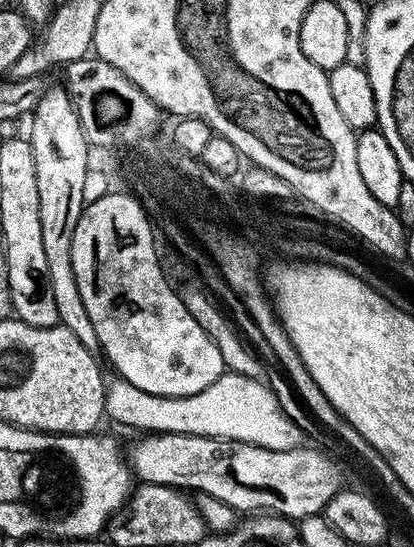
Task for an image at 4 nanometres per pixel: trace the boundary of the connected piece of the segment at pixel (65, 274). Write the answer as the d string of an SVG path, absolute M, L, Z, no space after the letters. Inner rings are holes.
M58 87L58 89L47 88L43 92L42 97L38 101L38 106L33 109L32 119L34 122L30 125L30 134L28 140L32 147L32 155L36 159L36 191L40 195L40 236L44 242L44 256L48 259L48 279L52 279L52 295L56 299L56 311L58 312L58 319L61 325L68 331L72 331L72 335L76 335L76 339L80 339L80 343L84 343L84 347L92 354L99 352L100 346L98 344L98 336L92 327L92 319L88 315L88 311L84 311L84 299L80 299L80 287L76 287L76 271L72 271L72 235L76 235L76 223L82 218L82 211L84 208L84 179L90 165L90 153L92 154L91 146L86 140L84 131L80 127L80 119L74 110L74 104L70 101L70 94L66 92L65 88Z

